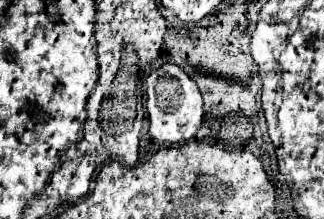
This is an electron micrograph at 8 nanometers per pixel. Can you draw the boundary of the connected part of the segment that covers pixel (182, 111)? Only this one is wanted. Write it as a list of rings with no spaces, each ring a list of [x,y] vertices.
[[[164,60],[164,64],[160,64],[148,74],[146,94],[148,94],[146,108],[148,108],[148,120],[150,120],[150,136],[154,140],[182,144],[196,136],[204,114],[202,94],[182,66],[174,64],[172,60]]]

